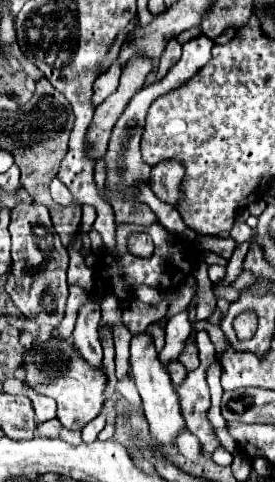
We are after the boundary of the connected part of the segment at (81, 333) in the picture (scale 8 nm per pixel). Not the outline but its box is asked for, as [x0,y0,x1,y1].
[73,301,103,369]

